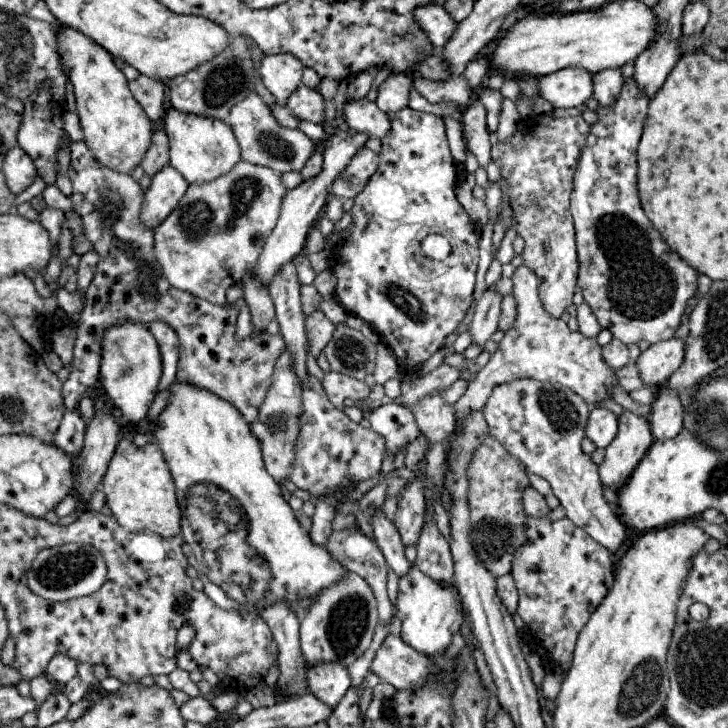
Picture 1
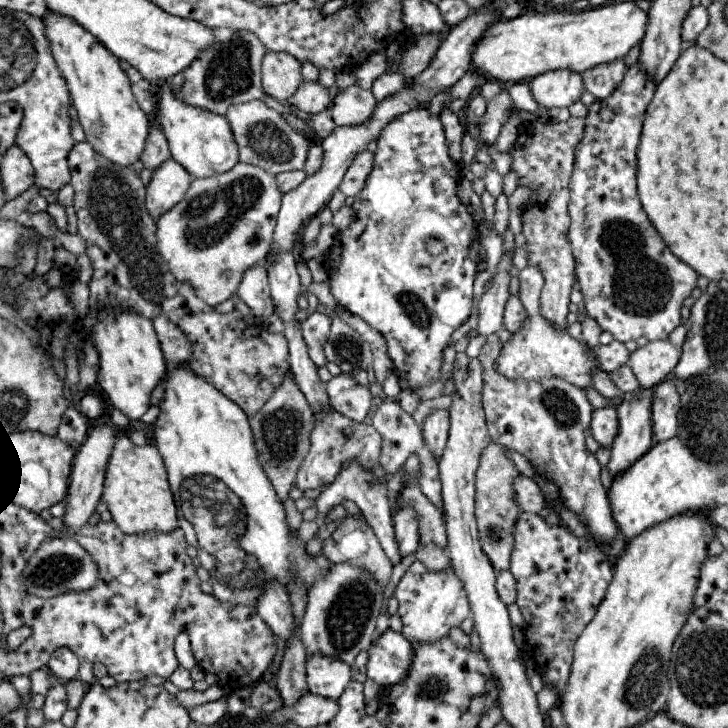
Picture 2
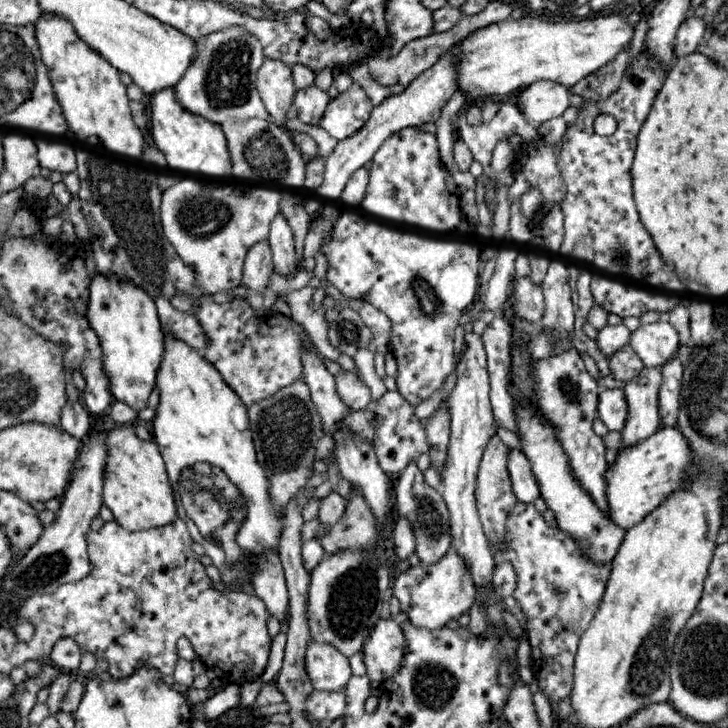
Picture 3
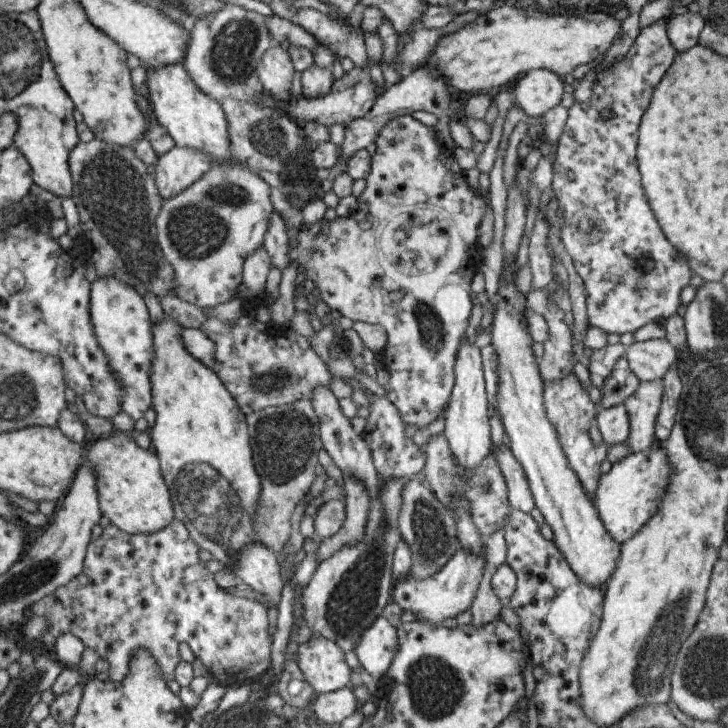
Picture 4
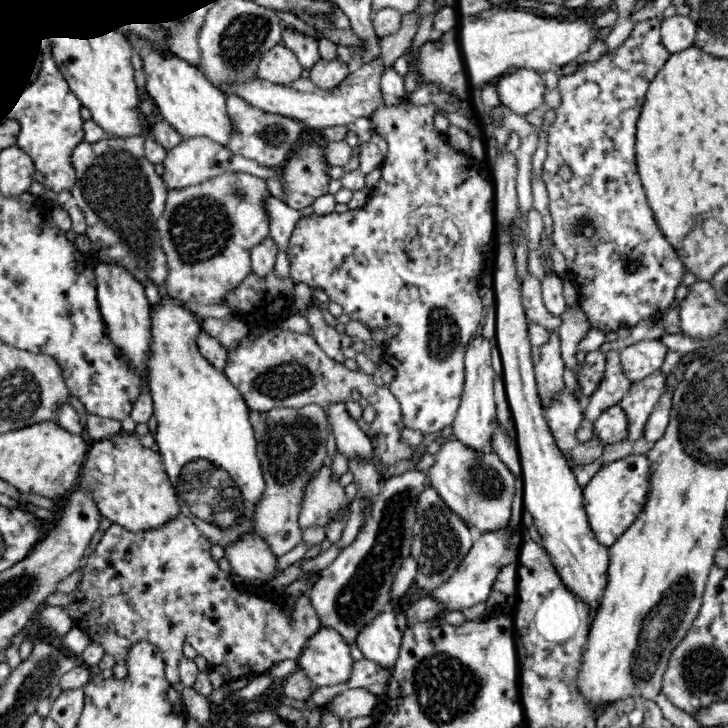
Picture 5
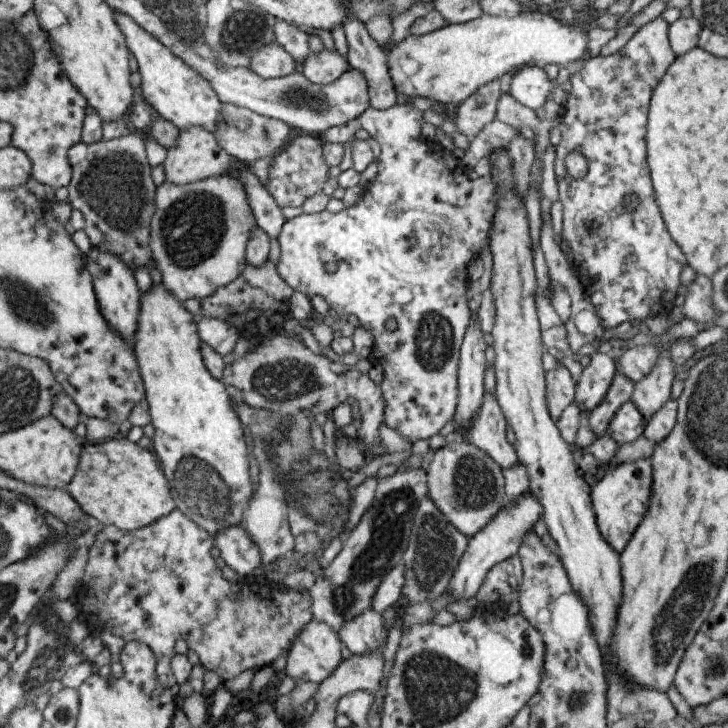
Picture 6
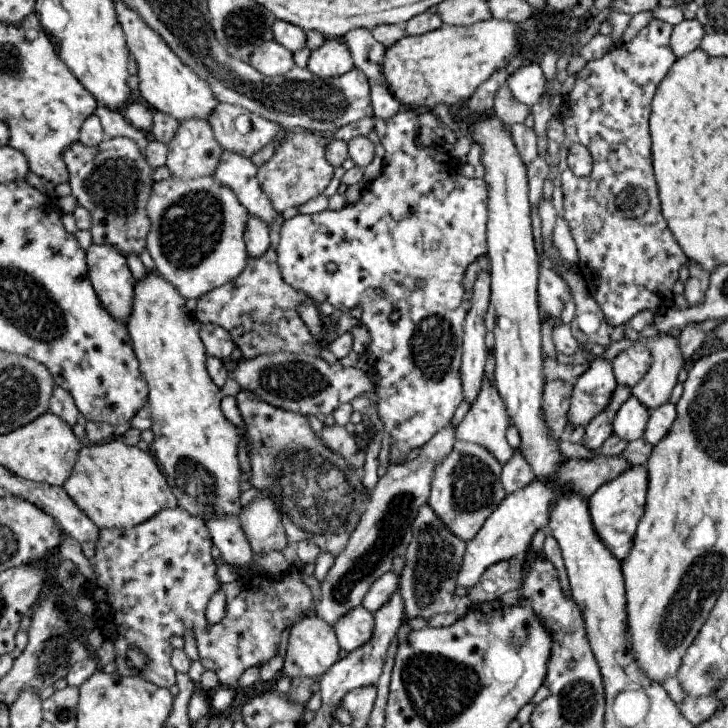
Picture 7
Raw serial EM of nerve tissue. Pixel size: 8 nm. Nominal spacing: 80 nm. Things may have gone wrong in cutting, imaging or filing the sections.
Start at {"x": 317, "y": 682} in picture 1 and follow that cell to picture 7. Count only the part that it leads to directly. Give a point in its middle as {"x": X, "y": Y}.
{"x": 312, "y": 648}

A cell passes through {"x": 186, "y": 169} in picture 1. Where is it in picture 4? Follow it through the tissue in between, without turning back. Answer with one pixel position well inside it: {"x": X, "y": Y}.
{"x": 194, "y": 120}

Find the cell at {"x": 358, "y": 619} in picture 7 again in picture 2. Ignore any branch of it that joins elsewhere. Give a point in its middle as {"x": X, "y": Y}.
{"x": 390, "y": 657}

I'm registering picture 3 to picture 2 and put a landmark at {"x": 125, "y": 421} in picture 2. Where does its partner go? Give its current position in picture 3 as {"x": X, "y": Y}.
{"x": 127, "y": 413}

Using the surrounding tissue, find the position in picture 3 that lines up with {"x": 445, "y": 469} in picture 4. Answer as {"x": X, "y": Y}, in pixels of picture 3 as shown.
{"x": 447, "y": 460}

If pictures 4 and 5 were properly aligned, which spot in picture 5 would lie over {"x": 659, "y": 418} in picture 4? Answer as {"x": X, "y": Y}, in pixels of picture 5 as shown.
{"x": 652, "y": 418}

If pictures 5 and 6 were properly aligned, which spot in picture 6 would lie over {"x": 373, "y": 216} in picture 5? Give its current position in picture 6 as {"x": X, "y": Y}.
{"x": 364, "y": 217}

